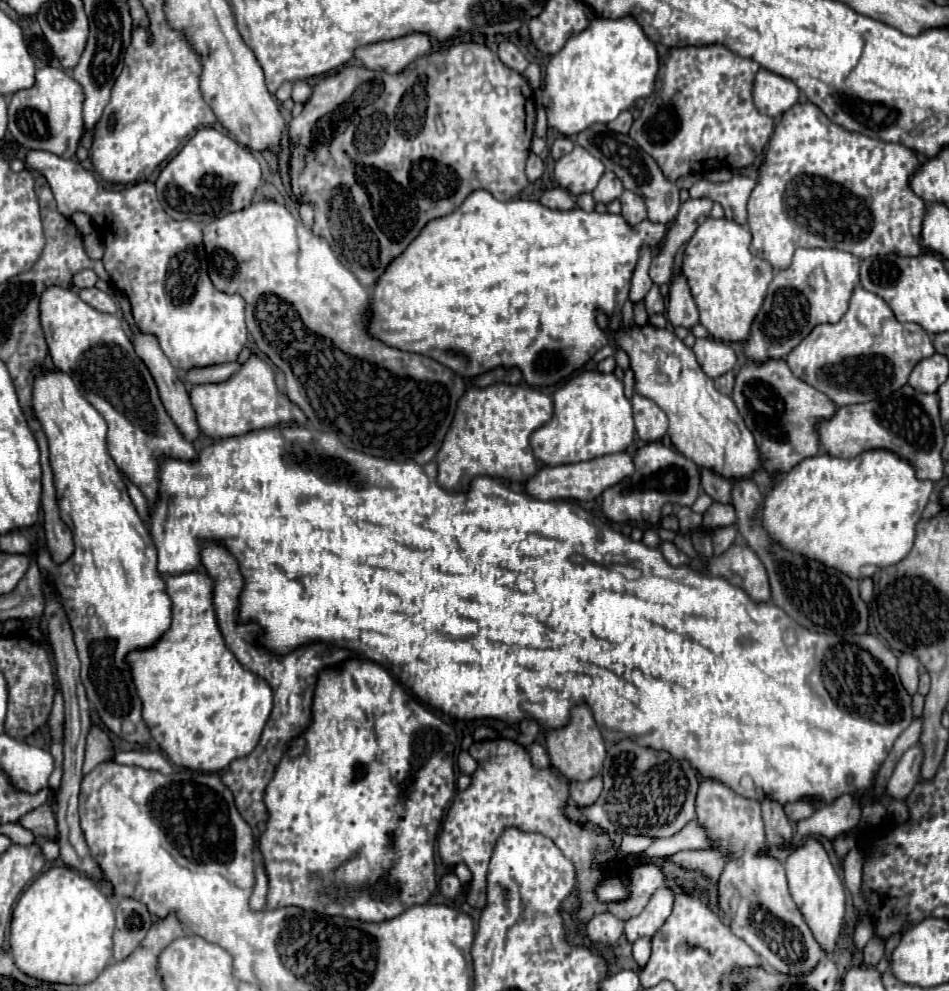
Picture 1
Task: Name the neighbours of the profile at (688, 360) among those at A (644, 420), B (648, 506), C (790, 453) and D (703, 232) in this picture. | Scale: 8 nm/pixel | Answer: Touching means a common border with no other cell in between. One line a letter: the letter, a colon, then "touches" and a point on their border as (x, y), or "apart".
A: touches (658, 407)
B: touches (686, 457)
C: touches (748, 429)
D: apart

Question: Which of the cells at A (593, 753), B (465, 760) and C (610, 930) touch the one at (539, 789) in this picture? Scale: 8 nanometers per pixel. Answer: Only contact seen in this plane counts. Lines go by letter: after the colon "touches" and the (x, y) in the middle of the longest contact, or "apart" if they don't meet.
A: touches (559, 774)
B: touches (474, 759)
C: touches (608, 911)

